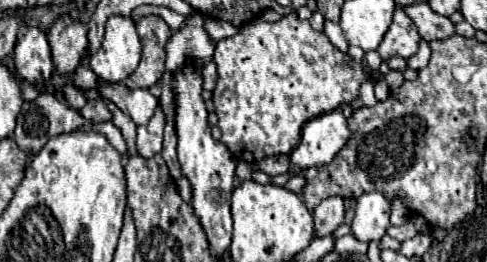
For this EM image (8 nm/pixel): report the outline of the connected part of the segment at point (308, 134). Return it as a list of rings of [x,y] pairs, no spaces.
[[[334,109],[332,113],[322,113],[320,117],[314,117],[312,121],[308,121],[302,129],[302,139],[298,143],[298,147],[290,153],[290,163],[292,163],[292,169],[282,173],[282,175],[276,175],[270,179],[272,185],[276,187],[284,187],[288,183],[288,179],[292,179],[296,175],[296,171],[302,171],[302,169],[310,169],[310,167],[324,167],[328,165],[336,153],[348,143],[352,131],[348,127],[348,119],[344,117],[344,113],[340,109]]]

